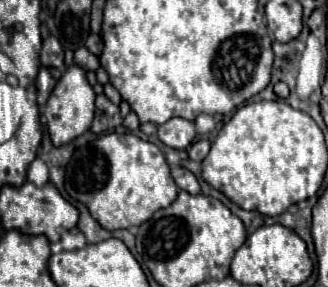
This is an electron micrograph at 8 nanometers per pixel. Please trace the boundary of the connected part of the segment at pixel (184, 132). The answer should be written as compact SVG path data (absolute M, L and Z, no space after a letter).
M171 117L167 123L159 125L159 139L173 149L187 149L195 141L195 123L183 117Z

